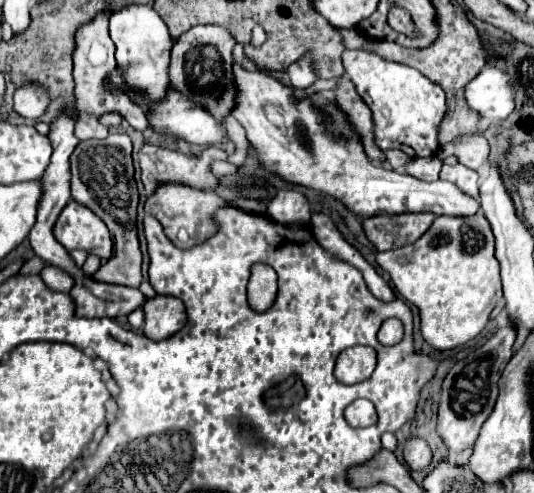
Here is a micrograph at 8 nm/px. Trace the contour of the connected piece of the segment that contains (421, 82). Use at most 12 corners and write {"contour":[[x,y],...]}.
{"contour":[[346,50],[378,146],[434,156],[444,90],[406,64]]}

